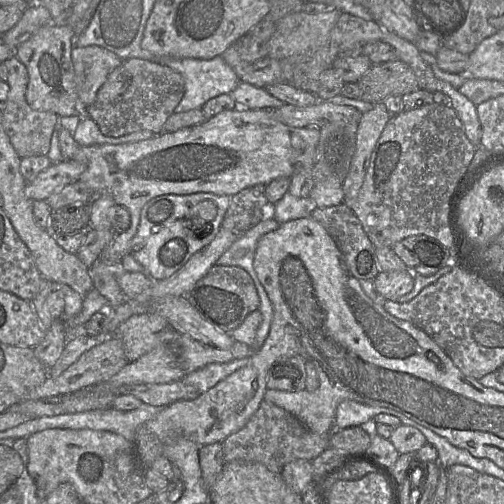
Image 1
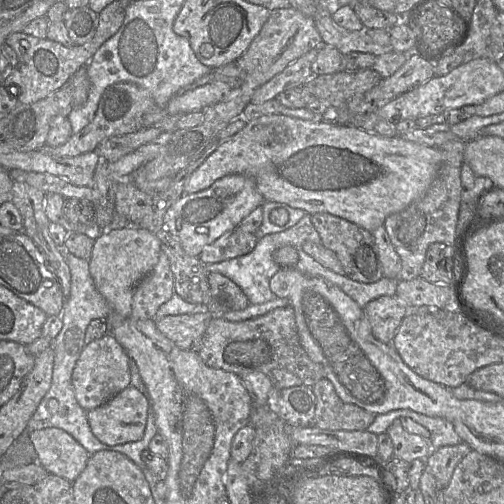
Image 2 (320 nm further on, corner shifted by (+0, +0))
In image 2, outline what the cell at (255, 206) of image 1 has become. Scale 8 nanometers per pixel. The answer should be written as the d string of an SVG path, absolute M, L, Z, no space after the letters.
M237 226L208 245L199 258L204 265L208 265L244 256L255 248L258 240L254 233Z

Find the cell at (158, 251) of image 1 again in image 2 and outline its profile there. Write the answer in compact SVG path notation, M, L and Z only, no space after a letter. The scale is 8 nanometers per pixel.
M226 175L209 188L184 194L166 211L163 229L172 234L190 256L199 257L201 252L227 231L237 227L255 208L262 206L264 198L255 181L245 175Z

